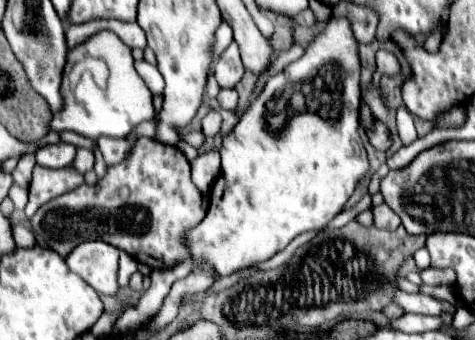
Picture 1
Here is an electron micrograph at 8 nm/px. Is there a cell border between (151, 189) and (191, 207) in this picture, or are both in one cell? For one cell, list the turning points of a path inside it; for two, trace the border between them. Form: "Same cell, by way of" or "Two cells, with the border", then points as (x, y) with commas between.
Same cell, by way of (186, 209)

